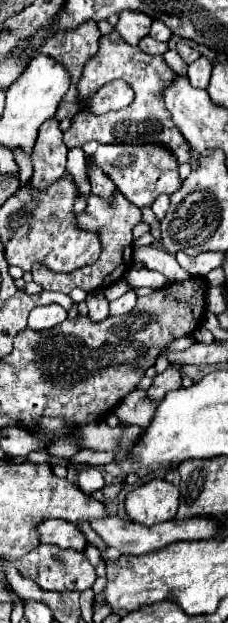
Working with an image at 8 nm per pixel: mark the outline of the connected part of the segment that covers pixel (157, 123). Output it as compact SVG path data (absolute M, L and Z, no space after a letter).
M117 32L103 36L99 40L97 54L85 64L79 94L91 96L95 90L105 86L107 82L121 78L135 90L135 100L117 112L109 112L103 116L95 116L87 110L81 110L75 118L71 128L65 132L65 146L67 148L79 148L85 142L97 140L99 144L163 144L167 150L171 150L179 164L189 160L189 142L183 138L183 134L177 130L169 110L163 102L163 90L177 78L177 74L165 64L161 56L149 56L141 52L137 46L129 46Z

